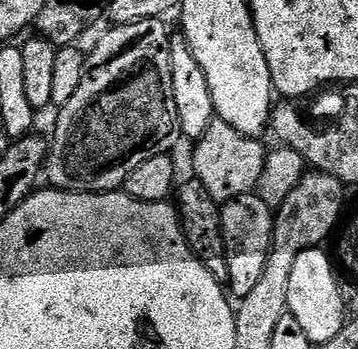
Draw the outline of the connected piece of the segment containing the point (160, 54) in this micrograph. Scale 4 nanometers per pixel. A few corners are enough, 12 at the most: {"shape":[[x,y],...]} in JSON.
{"shape":[[167,22],[110,27],[44,177],[107,194],[179,139]]}

